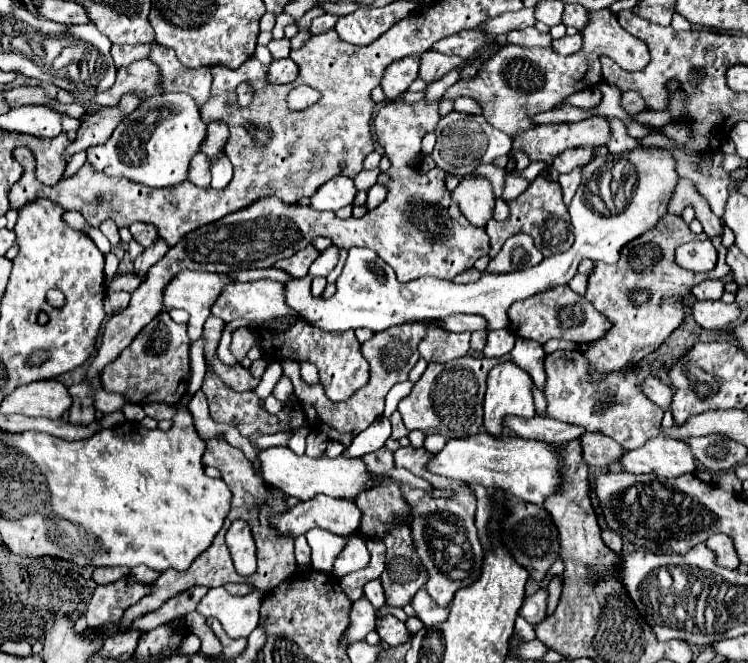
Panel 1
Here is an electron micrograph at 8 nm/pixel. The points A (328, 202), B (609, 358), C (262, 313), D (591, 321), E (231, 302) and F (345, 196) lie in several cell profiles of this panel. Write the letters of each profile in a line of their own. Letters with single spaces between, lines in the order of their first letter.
A F
B
C E
D

